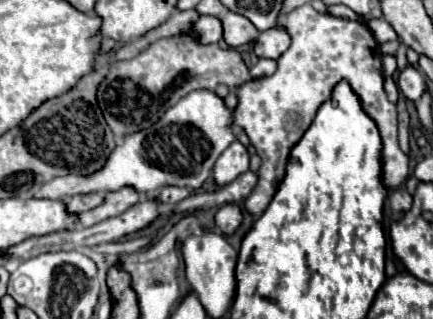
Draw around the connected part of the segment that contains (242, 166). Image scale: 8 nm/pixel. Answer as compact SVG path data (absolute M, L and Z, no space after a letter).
M235 139L217 159L217 163L213 167L213 179L219 187L223 187L223 185L229 185L231 181L235 181L247 169L249 169L247 149Z

